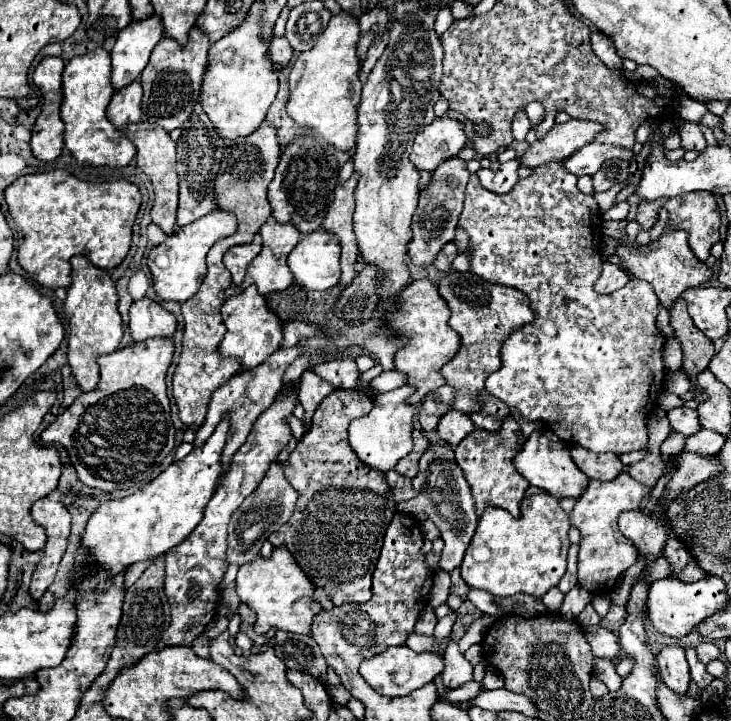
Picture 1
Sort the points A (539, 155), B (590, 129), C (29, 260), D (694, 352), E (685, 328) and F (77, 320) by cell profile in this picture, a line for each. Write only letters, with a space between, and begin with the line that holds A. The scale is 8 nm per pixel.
A B
C
D E
F

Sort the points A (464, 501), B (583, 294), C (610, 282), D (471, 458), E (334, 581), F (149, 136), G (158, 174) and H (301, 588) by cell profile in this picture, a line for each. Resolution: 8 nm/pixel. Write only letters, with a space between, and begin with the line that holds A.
A
B
C
D
E
F G
H

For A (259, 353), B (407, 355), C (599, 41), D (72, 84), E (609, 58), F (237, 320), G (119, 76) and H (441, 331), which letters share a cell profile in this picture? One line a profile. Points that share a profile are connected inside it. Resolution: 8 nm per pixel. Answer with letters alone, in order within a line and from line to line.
A F
B H
C E
D
G

